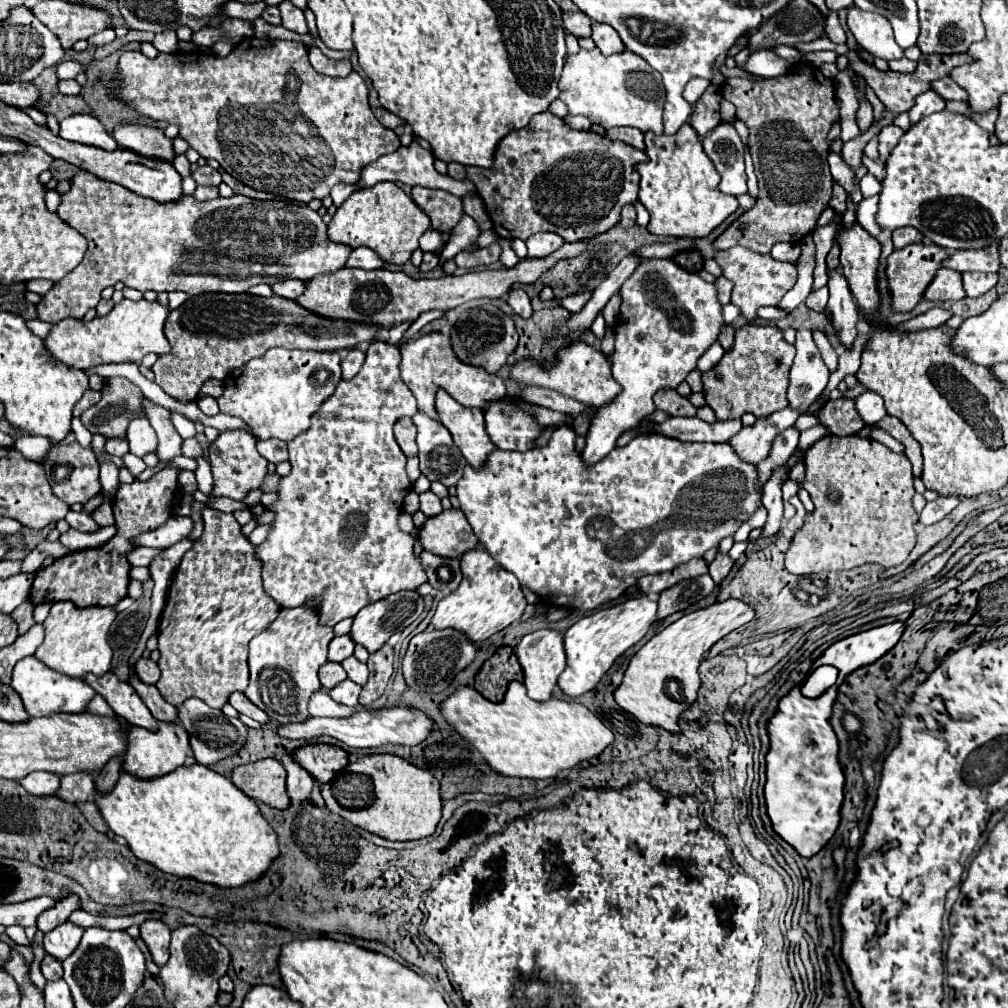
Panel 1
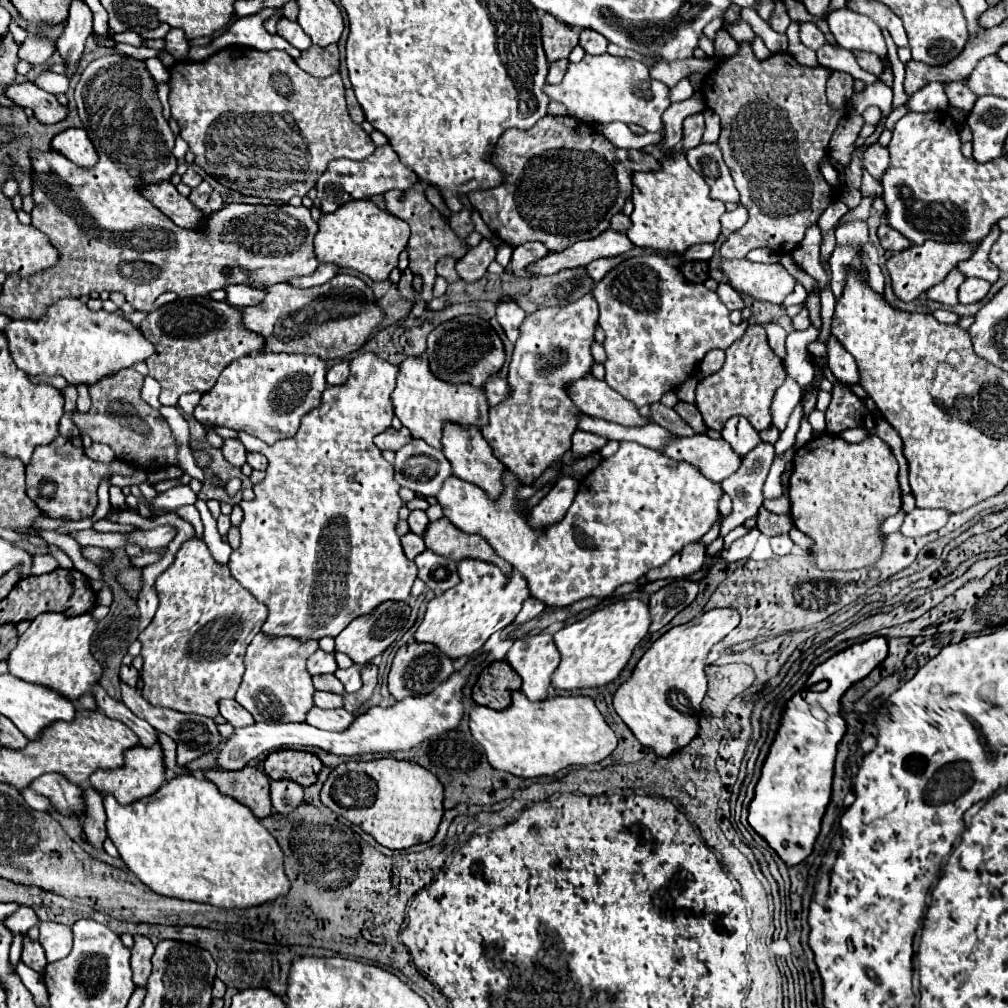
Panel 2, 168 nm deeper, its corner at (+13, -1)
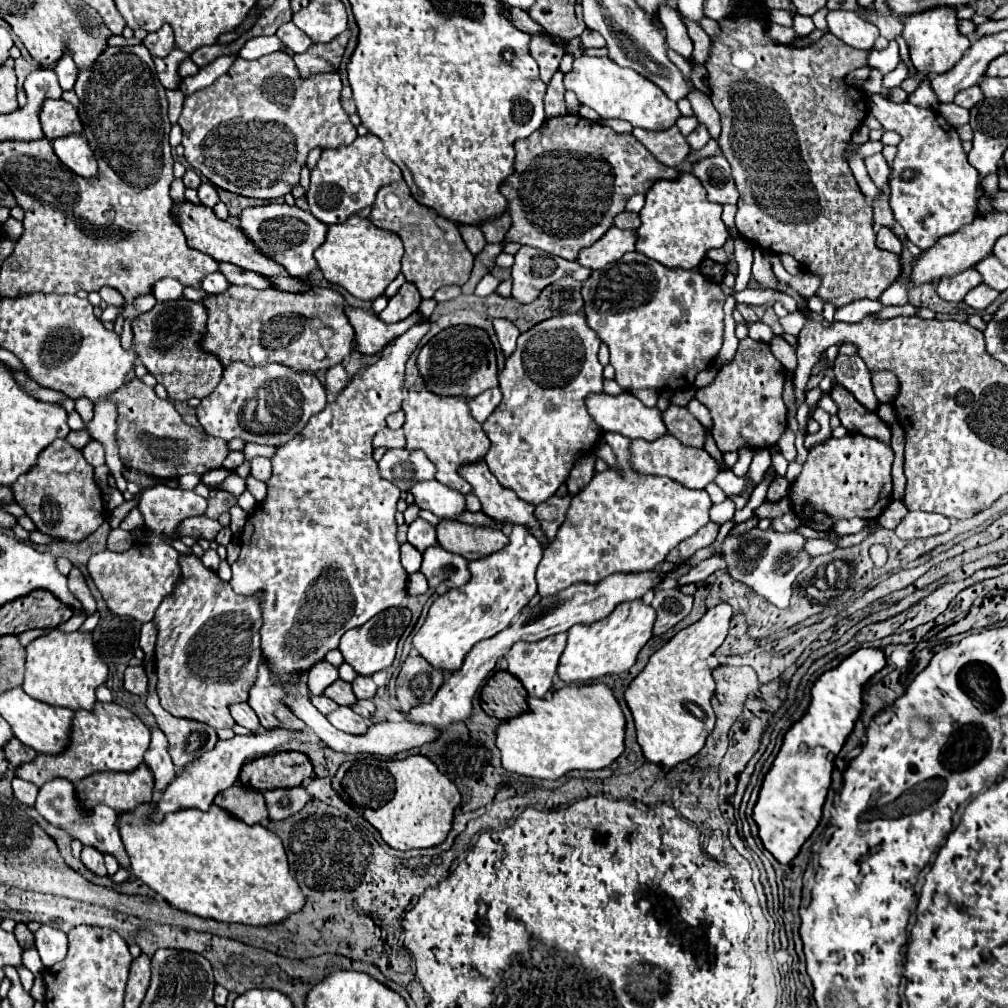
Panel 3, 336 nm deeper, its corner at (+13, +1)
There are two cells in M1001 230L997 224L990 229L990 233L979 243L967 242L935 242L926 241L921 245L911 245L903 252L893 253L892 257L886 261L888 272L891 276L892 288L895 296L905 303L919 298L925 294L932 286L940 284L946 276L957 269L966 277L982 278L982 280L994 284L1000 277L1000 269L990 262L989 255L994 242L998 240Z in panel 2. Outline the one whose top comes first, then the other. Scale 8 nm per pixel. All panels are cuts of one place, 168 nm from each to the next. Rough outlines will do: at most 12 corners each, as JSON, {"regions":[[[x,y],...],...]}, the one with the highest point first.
{"regions":[[[999,226],[978,243],[972,256],[957,270],[966,277],[994,284],[1001,271],[989,255],[998,240]],[[926,241],[886,261],[905,303],[940,284],[978,243]]]}

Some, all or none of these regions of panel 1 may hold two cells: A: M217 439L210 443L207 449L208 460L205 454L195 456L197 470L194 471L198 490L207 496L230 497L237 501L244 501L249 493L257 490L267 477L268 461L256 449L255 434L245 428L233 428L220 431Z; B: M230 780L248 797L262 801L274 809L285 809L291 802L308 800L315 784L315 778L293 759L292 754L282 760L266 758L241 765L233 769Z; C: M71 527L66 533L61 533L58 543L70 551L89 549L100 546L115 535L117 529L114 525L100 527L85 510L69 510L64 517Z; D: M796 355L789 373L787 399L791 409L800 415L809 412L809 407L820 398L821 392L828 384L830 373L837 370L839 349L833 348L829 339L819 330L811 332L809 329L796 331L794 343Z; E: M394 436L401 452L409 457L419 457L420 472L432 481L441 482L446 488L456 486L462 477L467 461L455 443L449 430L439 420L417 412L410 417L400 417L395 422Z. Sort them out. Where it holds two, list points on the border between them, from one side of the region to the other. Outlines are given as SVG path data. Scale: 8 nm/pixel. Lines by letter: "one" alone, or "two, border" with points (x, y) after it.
A: two, border (208, 460), (212, 477), (212, 494)
B: two, border (281, 760), (280, 762), (286, 773), (286, 792), (292, 801)
C: two, border (71, 528), (81, 531), (91, 531), (99, 528)
D: two, border (813, 332), (812, 339), (814, 344), (830, 372)
E: two, border (412, 418), (411, 420), (416, 428), (415, 443), (418, 455)

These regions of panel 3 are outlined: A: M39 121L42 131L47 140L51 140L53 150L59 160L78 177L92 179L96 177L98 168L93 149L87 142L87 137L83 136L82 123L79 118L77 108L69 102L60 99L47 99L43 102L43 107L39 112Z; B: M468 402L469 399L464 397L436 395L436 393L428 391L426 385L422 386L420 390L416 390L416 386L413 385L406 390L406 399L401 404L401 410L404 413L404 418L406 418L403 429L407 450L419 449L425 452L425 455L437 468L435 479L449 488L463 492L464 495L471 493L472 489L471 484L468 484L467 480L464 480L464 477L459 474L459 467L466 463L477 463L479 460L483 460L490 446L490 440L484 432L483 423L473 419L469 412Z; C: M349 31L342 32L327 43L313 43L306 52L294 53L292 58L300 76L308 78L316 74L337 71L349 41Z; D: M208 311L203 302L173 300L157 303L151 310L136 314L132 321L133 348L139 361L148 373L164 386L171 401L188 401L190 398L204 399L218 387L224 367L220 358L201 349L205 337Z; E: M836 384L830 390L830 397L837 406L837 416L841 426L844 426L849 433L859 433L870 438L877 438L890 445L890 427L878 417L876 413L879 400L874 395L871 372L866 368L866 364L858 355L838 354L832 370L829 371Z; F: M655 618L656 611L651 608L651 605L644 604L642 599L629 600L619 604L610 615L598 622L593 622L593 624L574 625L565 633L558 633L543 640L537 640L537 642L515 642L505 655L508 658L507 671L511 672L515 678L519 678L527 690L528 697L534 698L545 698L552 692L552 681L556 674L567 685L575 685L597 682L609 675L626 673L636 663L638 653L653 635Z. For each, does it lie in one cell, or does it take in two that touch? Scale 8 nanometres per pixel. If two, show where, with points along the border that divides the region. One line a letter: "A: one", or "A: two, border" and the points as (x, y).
A: two, border (81, 132), (62, 135), (51, 141)
B: one
C: one
D: one
E: two, border (836, 383), (843, 385), (869, 410), (875, 411)
F: two, border (565, 632), (566, 640), (557, 663), (557, 673)

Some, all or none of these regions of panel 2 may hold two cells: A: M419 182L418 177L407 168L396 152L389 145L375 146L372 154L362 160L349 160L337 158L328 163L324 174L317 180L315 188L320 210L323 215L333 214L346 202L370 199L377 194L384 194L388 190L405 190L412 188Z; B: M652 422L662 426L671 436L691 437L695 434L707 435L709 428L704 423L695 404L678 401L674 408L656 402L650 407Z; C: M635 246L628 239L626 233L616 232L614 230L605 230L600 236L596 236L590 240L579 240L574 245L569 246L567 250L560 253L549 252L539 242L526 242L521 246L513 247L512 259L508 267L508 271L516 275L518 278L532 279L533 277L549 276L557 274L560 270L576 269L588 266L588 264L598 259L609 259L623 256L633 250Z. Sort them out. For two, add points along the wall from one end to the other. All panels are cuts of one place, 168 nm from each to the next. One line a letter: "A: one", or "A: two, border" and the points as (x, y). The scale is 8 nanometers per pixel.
A: one
B: two, border (674, 408), (685, 421), (695, 433)
C: two, border (549, 253), (536, 260), (529, 267), (535, 276)

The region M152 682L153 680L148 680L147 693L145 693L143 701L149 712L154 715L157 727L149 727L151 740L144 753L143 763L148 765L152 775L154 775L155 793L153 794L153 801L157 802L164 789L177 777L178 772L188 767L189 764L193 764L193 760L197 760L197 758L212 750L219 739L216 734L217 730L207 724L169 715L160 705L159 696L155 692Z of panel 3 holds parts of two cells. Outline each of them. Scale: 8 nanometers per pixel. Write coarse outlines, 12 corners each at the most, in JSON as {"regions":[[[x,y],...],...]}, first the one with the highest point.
{"regions":[[[148,680],[144,705],[180,771],[214,748],[217,730],[169,715]],[[149,727],[143,763],[154,775],[153,801],[177,777],[166,734]]]}

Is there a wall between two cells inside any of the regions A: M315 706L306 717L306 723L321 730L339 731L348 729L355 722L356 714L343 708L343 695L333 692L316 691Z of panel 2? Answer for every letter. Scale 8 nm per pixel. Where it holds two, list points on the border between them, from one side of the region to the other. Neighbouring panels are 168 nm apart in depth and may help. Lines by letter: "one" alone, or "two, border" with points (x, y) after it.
A: two, border (315, 706), (317, 705), (324, 709), (342, 707)

